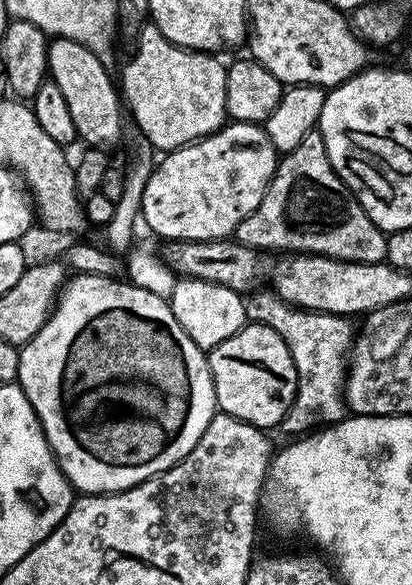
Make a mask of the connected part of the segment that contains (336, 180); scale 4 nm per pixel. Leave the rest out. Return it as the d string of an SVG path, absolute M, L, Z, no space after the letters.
M319 128L309 131L302 143L294 151L283 154L277 160L276 174L266 187L258 207L237 227L235 240L251 249L271 251L276 255L293 253L317 253L323 257L333 257L339 261L374 263L386 258L388 238L383 229L377 227L366 215L366 211L356 202L356 196L349 191L346 183L334 171L330 155L326 155L326 139L322 139Z

